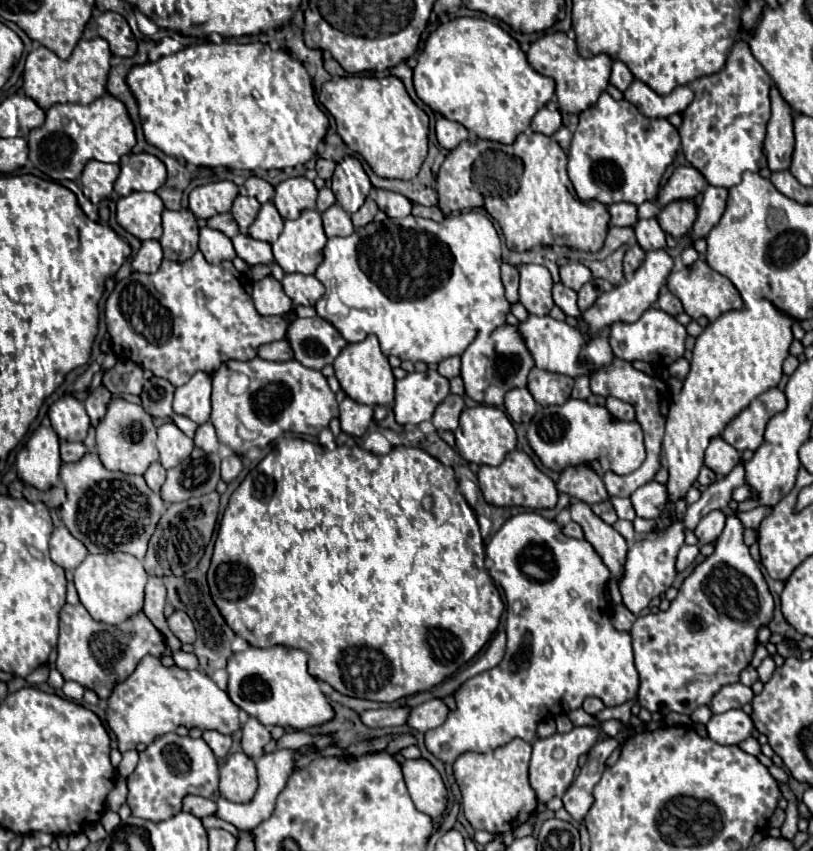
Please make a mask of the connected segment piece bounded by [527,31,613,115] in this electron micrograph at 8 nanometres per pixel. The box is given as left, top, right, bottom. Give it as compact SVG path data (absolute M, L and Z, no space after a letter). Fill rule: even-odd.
M553 33L553 35L543 35L539 37L527 51L527 59L529 65L547 77L555 79L555 95L557 95L557 103L561 107L561 111L569 111L579 115L581 111L585 111L587 107L591 107L599 95L607 89L609 85L609 73L611 73L611 57L609 55L595 55L591 59L585 59L577 53L577 45L575 41L567 35L567 33Z

